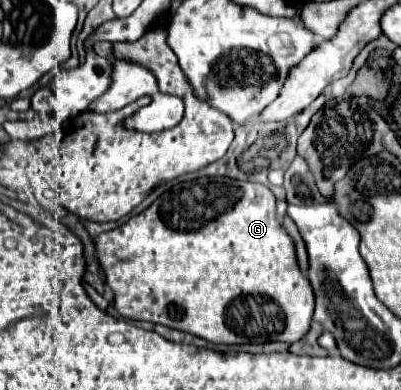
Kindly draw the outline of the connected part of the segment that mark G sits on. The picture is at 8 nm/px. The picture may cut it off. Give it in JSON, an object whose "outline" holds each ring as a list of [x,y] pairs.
{"outline":[[[199,177],[193,181],[177,183],[173,189],[163,193],[159,199],[155,199],[143,213],[133,215],[125,225],[101,233],[95,239],[97,247],[97,259],[101,267],[105,269],[105,277],[109,287],[115,293],[115,309],[127,317],[127,319],[139,319],[139,321],[151,321],[159,325],[167,325],[171,329],[179,329],[197,337],[203,337],[211,343],[267,343],[267,341],[285,341],[295,343],[303,339],[311,327],[313,311],[315,311],[315,293],[307,279],[307,275],[299,269],[297,253],[295,253],[295,241],[285,231],[283,223],[277,219],[275,213],[277,199],[275,195],[261,183],[249,183],[249,181],[233,181],[229,177]]]}

